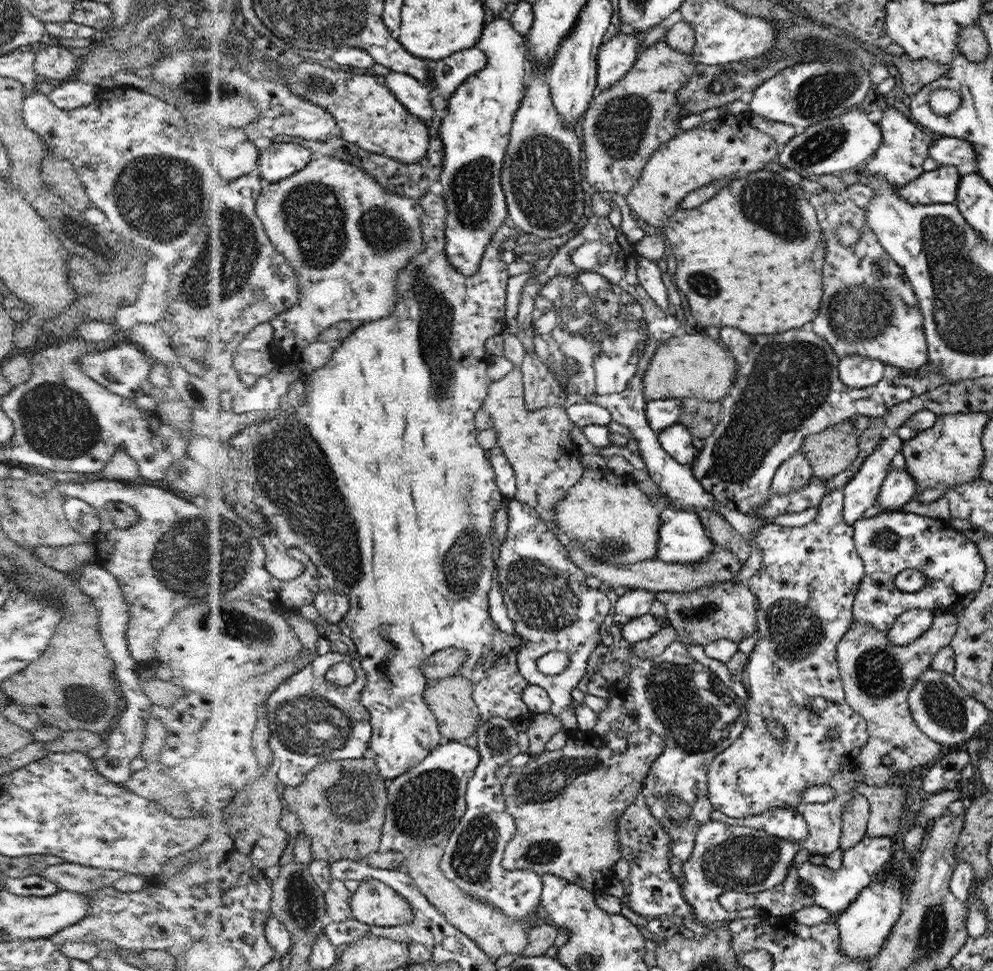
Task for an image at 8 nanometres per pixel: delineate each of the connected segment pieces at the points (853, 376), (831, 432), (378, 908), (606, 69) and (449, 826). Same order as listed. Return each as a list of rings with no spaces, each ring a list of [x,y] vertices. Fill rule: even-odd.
[[[850,355],[840,360],[842,383],[850,388],[868,388],[882,381],[886,365],[876,358]]]
[[[851,422],[844,434],[834,425],[807,437],[800,452],[809,460],[812,477],[828,479],[848,470],[858,454],[858,438]]]
[[[378,879],[362,881],[353,894],[355,919],[378,927],[403,927],[416,920],[410,901],[394,887]]]
[[[621,30],[610,41],[601,44],[597,56],[597,92],[617,84],[633,68],[638,56],[638,47],[642,40],[643,36],[637,34],[637,32]]]
[[[451,741],[438,745],[421,765],[390,782],[390,807],[381,851],[402,851],[410,856],[410,852],[422,847],[449,844],[466,810],[466,784],[480,761],[481,755],[476,749]]]

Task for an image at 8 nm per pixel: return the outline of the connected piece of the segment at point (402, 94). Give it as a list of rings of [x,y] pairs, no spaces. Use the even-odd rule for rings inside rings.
[[[392,71],[384,77],[386,84],[398,95],[398,99],[410,109],[412,114],[431,122],[436,109],[432,106],[434,90],[415,76]]]

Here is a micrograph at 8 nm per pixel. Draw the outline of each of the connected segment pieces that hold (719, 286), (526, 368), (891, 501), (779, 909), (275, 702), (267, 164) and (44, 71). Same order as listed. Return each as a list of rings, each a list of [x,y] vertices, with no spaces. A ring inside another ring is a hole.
[[[769,170],[754,171],[753,173],[740,176],[730,184],[711,196],[695,209],[678,209],[674,216],[669,218],[669,224],[663,232],[672,246],[676,257],[677,267],[675,271],[674,284],[678,286],[684,297],[688,300],[692,317],[698,322],[699,327],[738,326],[740,330],[746,330],[746,334],[778,334],[792,328],[800,328],[816,318],[820,298],[822,298],[822,282],[824,282],[824,264],[827,254],[827,242],[822,234],[821,226],[817,218],[817,211],[813,204],[806,198],[806,192],[799,184],[794,184],[790,179]]]
[[[592,215],[578,234],[559,246],[551,255],[552,260],[545,272],[542,271],[526,281],[518,310],[518,340],[524,344],[526,354],[524,362],[520,364],[525,380],[525,407],[528,410],[554,405],[566,408],[578,403],[592,403],[607,408],[611,412],[611,420],[616,420],[630,430],[631,437],[638,442],[638,455],[646,464],[646,472],[663,494],[676,502],[676,509],[685,510],[687,506],[697,506],[716,513],[711,503],[713,496],[694,478],[689,466],[680,464],[661,448],[659,434],[650,428],[646,418],[647,400],[643,393],[646,370],[652,355],[662,342],[681,332],[681,324],[676,316],[662,312],[658,303],[650,298],[639,283],[639,247],[628,240],[622,229],[615,228],[608,217]],[[592,241],[608,243],[612,247],[612,254],[608,262],[599,268],[581,271],[571,261],[572,253],[579,246]]]
[[[905,468],[892,470],[885,478],[881,492],[878,493],[878,504],[886,513],[900,511],[901,507],[913,498],[915,488],[916,481],[913,474]]]
[[[865,835],[853,848],[842,854],[841,867],[832,870],[826,865],[812,865],[808,861],[800,867],[791,866],[784,881],[773,889],[762,892],[734,892],[728,890],[718,897],[718,903],[728,912],[740,911],[750,907],[762,908],[772,917],[799,917],[805,906],[823,906],[828,909],[832,918],[848,909],[862,889],[872,881],[877,881],[888,870],[892,869],[893,842],[891,837],[872,838]]]
[[[330,652],[328,656],[322,656],[322,660],[316,664],[314,659],[307,667],[299,673],[291,676],[282,686],[279,686],[274,694],[268,699],[264,706],[264,713],[270,719],[272,735],[270,746],[275,752],[275,757],[279,762],[279,779],[290,788],[302,786],[308,780],[307,774],[316,766],[321,765],[327,760],[350,760],[364,758],[366,750],[371,748],[373,741],[374,725],[373,714],[366,708],[363,702],[363,695],[369,684],[369,675],[362,664],[362,659],[350,662],[349,654]],[[339,662],[350,662],[357,670],[358,678],[350,686],[338,686],[332,684],[327,679],[327,674],[334,664]]]
[[[276,142],[262,150],[258,174],[267,183],[285,181],[312,162],[312,150],[300,144]]]
[[[62,45],[45,47],[35,54],[35,73],[60,82],[72,79],[78,70],[80,53]]]

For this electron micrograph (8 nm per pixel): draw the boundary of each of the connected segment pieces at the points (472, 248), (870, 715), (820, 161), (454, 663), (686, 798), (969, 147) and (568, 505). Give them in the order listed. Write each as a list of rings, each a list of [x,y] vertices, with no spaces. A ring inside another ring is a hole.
[[[494,18],[482,33],[476,46],[485,54],[486,64],[464,80],[448,101],[448,115],[441,125],[445,142],[444,174],[441,176],[450,214],[447,228],[448,252],[451,261],[462,273],[470,276],[479,269],[492,234],[508,216],[506,199],[500,182],[500,171],[509,148],[509,132],[513,118],[527,92],[528,46],[513,23]]]
[[[946,613],[942,615],[937,615],[933,618],[932,626],[921,636],[909,642],[909,645],[898,646],[894,645],[894,642],[891,642],[887,631],[878,630],[874,625],[870,623],[853,623],[849,626],[848,632],[846,632],[846,638],[842,639],[842,646],[838,646],[838,666],[842,666],[842,678],[846,678],[846,692],[845,692],[845,701],[850,702],[850,708],[856,713],[860,714],[864,720],[867,722],[867,729],[869,732],[869,738],[865,747],[859,753],[858,763],[861,767],[861,773],[864,774],[864,783],[868,786],[877,786],[882,787],[888,781],[888,777],[892,777],[895,772],[908,772],[912,768],[918,768],[918,766],[924,766],[924,764],[928,764],[930,760],[934,760],[936,756],[938,756],[938,752],[940,752],[940,748],[942,748],[942,744],[938,742],[934,742],[934,739],[930,738],[929,735],[926,735],[924,731],[917,726],[916,720],[913,718],[912,712],[909,710],[909,693],[913,690],[913,687],[919,681],[919,678],[923,676],[932,667],[933,658],[937,656],[939,650],[945,648],[946,645],[949,644],[950,641],[953,640],[954,633],[957,632],[958,623],[956,613]],[[882,756],[890,756],[894,761],[892,765],[884,765],[882,763]]]
[[[856,108],[848,114],[818,122],[798,131],[791,142],[779,147],[780,153],[775,160],[788,171],[794,170],[802,178],[813,179],[824,174],[840,175],[844,170],[858,166],[866,158],[872,158],[881,142],[880,126],[868,120],[866,112],[858,112]]]
[[[449,647],[434,654],[425,664],[425,674],[431,681],[440,681],[460,674],[463,662],[468,660],[469,654],[462,649]]]
[[[679,639],[667,646],[664,652],[656,658],[638,658],[629,647],[613,649],[609,657],[614,661],[626,661],[631,664],[630,672],[615,684],[610,685],[610,698],[608,707],[598,713],[597,723],[593,727],[592,736],[604,742],[607,747],[618,753],[628,752],[629,737],[637,731],[644,729],[653,730],[657,735],[665,739],[665,749],[658,755],[649,768],[646,780],[643,782],[642,800],[650,813],[660,820],[668,831],[672,844],[670,844],[670,868],[671,874],[679,880],[684,877],[682,866],[693,855],[696,846],[697,831],[700,826],[710,822],[710,815],[713,814],[712,802],[709,800],[708,774],[714,757],[720,754],[725,748],[742,734],[747,723],[747,708],[745,700],[734,694],[707,666],[699,663],[687,649],[687,646]],[[670,797],[682,798],[682,803],[690,806],[690,814],[684,825],[672,823],[667,815],[670,807]]]
[[[942,137],[931,146],[931,156],[942,166],[964,166],[977,164],[975,146],[964,139]]]
[[[600,467],[585,470],[581,480],[569,490],[565,499],[557,504],[554,516],[557,528],[572,542],[581,542],[590,556],[612,564],[634,564],[656,558],[662,509],[662,506],[650,500],[650,496],[640,489],[630,475],[616,476],[607,468]]]

